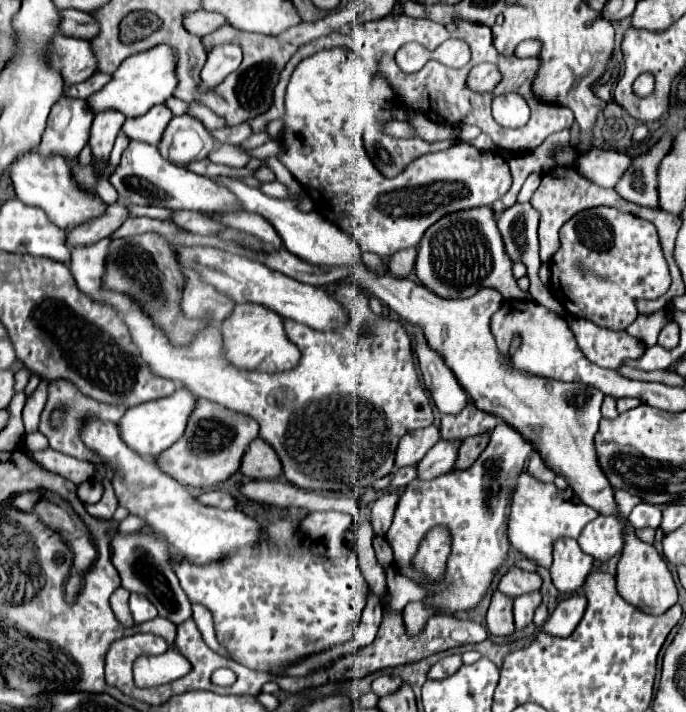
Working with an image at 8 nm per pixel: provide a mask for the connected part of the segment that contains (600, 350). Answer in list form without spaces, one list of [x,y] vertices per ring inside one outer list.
[[[572,317],[569,326],[581,352],[597,366],[621,368],[625,360],[637,360],[645,352],[645,346],[625,331],[601,328],[584,318]]]

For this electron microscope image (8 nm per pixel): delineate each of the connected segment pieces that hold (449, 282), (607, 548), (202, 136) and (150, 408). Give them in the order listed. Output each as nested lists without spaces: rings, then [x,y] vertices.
[[[481,206],[453,212],[425,232],[421,244],[417,246],[415,274],[425,288],[441,298],[469,298],[481,288],[493,288],[507,300],[523,300],[525,292],[519,290],[511,274],[511,266],[513,262],[505,254],[493,210],[489,206]]]
[[[597,516],[577,538],[581,550],[597,560],[609,560],[623,548],[623,526],[617,518]]]
[[[183,114],[167,124],[157,148],[165,160],[177,166],[187,166],[193,160],[207,158],[207,152],[215,148],[215,138],[199,120]]]
[[[177,388],[173,396],[129,408],[125,412],[125,418],[121,418],[119,434],[125,440],[125,444],[129,444],[129,448],[133,448],[139,456],[157,456],[181,438],[193,408],[195,408],[195,396],[183,388]]]

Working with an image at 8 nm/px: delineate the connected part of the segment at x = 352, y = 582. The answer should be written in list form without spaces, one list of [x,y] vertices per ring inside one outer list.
[[[271,516],[261,518],[261,524],[269,528],[269,548],[249,548],[249,552],[237,552],[237,556],[225,564],[197,566],[173,558],[173,572],[177,572],[189,602],[201,604],[213,614],[217,640],[235,662],[257,672],[281,674],[287,666],[311,654],[319,654],[337,644],[349,642],[361,622],[369,588],[361,576],[357,554],[351,546],[345,558],[333,560],[325,556],[323,544],[319,540],[311,540],[311,536],[301,528],[299,520],[289,516]]]

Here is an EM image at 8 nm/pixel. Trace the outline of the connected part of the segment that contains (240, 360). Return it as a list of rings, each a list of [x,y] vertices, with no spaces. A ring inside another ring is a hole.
[[[237,304],[229,318],[221,322],[221,336],[225,348],[225,360],[241,370],[259,372],[283,372],[297,366],[301,360],[299,348],[289,342],[283,330],[283,318],[261,304]]]

